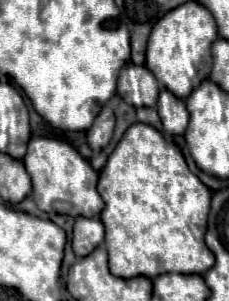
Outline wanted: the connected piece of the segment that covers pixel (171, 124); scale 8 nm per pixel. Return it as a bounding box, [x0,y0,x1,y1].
[158,88,188,134]

